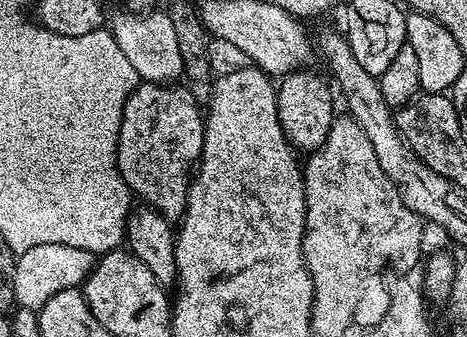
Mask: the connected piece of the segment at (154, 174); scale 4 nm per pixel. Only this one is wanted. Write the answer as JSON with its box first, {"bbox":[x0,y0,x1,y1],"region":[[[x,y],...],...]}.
{"bbox":[117,81,205,223],"region":[[[150,81],[138,84],[123,107],[123,119],[117,140],[117,166],[123,183],[127,183],[134,198],[142,197],[150,209],[159,211],[170,223],[180,222],[185,214],[189,182],[195,166],[201,160],[205,119],[202,106],[190,88],[181,83],[156,85]]]}

